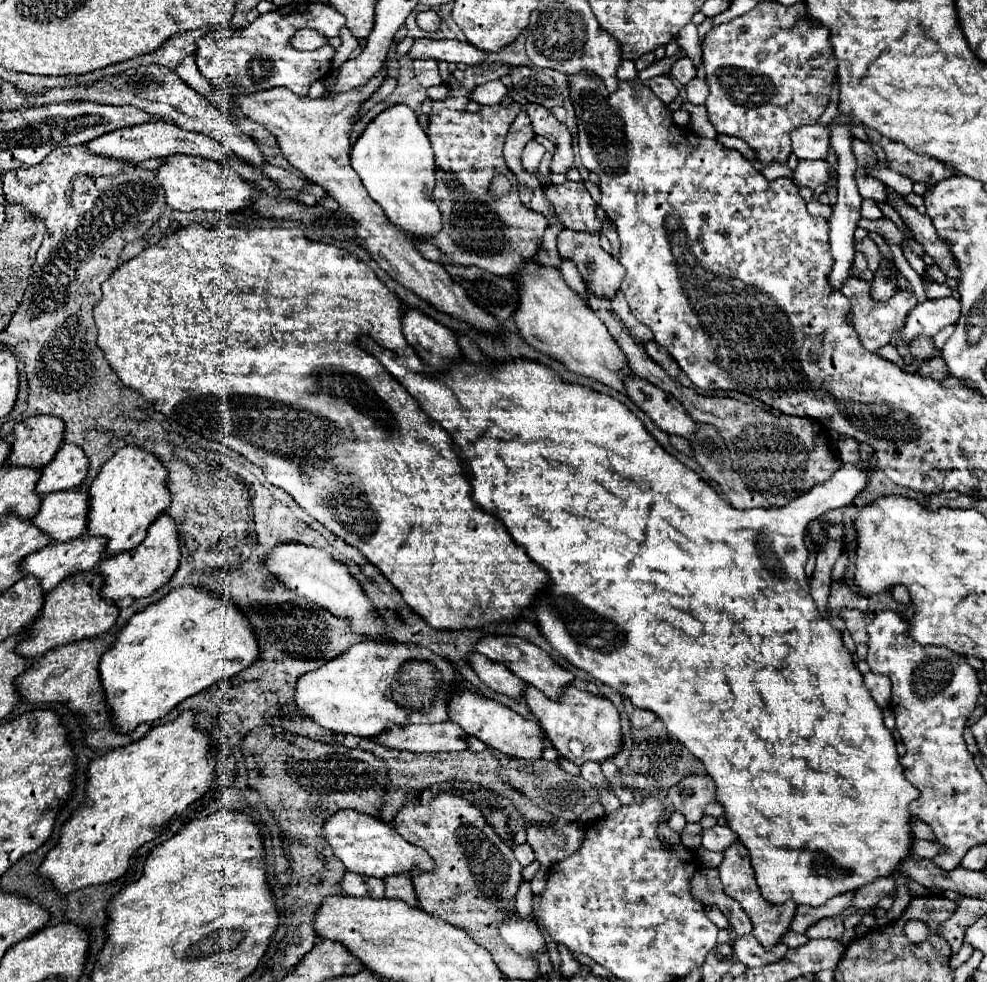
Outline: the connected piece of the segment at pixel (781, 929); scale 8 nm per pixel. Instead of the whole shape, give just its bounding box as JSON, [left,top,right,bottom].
[718,841,796,949]

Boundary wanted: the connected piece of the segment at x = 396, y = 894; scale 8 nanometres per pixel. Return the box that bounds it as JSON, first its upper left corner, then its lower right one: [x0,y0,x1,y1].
[384,875,418,907]

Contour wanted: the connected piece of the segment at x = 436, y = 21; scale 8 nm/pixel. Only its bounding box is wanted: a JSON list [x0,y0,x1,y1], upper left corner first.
[418,11,442,37]

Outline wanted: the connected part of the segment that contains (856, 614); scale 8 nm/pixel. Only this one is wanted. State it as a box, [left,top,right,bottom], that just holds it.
[840,609,868,657]

